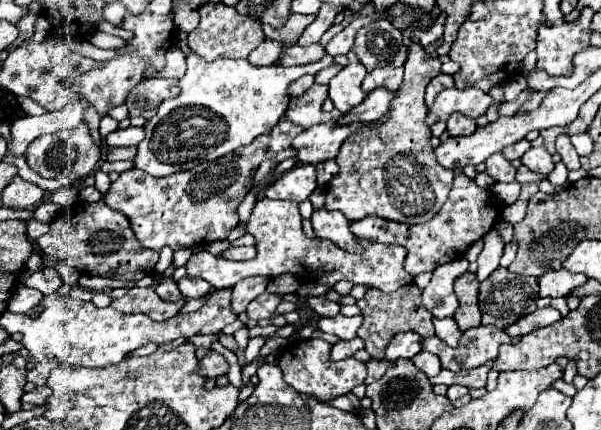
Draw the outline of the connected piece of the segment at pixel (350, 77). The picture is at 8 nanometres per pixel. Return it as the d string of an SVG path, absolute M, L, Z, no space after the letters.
M348 52L350 66L342 68L332 80L330 80L330 92L328 98L334 102L334 108L340 110L342 114L350 112L354 106L358 106L364 98L366 92L362 90L362 80L366 76L366 68L356 60L352 52Z

